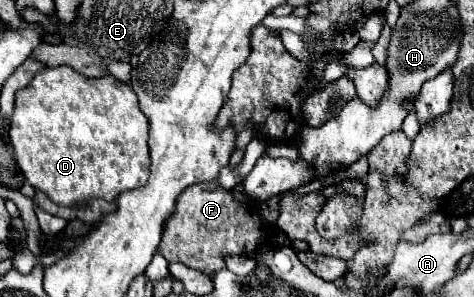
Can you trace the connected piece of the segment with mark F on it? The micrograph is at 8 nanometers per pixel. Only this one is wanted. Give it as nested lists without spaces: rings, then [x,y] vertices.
[[[215,182],[195,184],[177,198],[173,214],[163,224],[157,252],[167,262],[181,262],[213,278],[225,268],[225,256],[239,256],[245,252],[245,246],[249,246],[249,254],[253,254],[265,232],[267,226],[261,222],[255,202],[249,206],[241,204],[231,196],[231,192],[221,190]]]

